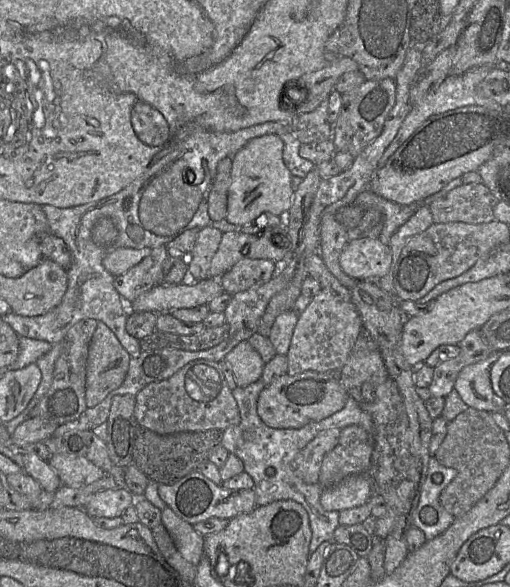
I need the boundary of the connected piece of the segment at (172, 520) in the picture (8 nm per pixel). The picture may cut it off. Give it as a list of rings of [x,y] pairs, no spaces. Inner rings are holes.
[[[168,508],[158,513],[158,525],[171,537],[181,556],[197,566],[204,556],[204,537]]]

